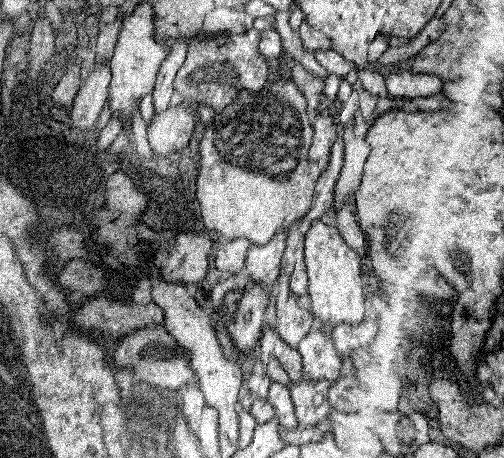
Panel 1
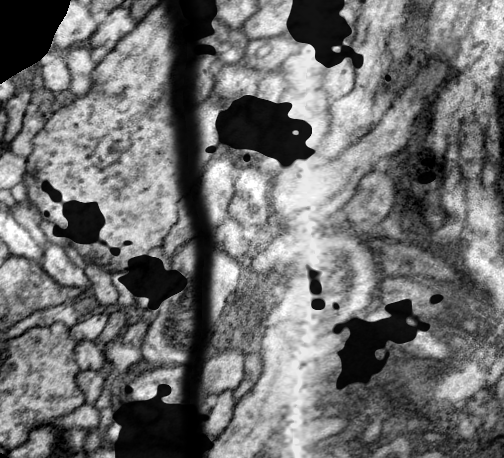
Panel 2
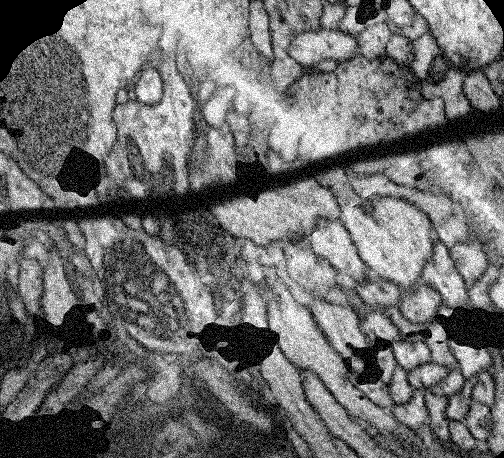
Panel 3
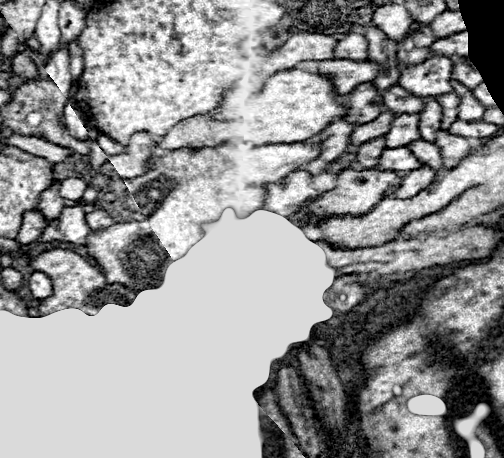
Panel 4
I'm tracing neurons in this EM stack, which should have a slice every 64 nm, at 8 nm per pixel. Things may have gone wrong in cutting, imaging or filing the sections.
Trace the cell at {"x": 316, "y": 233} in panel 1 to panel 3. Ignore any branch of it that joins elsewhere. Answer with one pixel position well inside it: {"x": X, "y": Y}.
{"x": 394, "y": 237}

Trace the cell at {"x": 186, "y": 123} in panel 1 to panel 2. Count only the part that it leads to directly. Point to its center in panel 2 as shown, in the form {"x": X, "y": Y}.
{"x": 225, "y": 371}

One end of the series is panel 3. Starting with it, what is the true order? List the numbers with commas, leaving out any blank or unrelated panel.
3, 4, 2, 1

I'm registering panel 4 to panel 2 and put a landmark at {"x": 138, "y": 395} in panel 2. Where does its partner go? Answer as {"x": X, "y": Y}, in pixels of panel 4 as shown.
{"x": 51, "y": 269}

